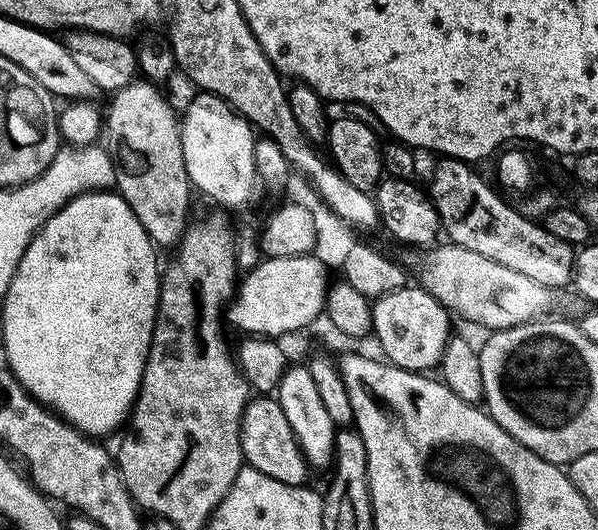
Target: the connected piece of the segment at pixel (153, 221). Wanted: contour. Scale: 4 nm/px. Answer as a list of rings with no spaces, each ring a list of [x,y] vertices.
[[[135,81],[129,87],[113,92],[111,99],[114,100],[104,111],[104,146],[116,169],[117,194],[128,201],[155,248],[174,249],[191,218],[192,188],[188,169],[184,169],[179,112],[174,112],[173,105],[162,96],[158,87],[161,86],[154,81]]]

